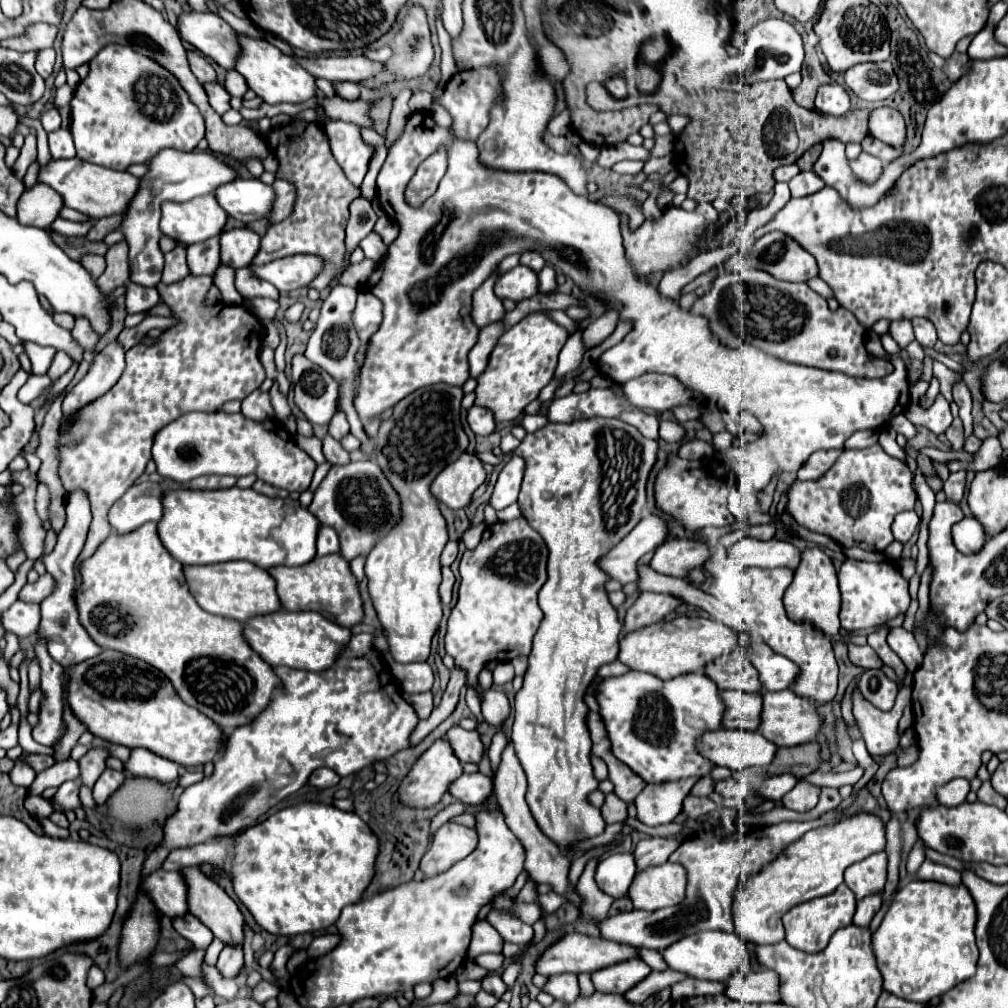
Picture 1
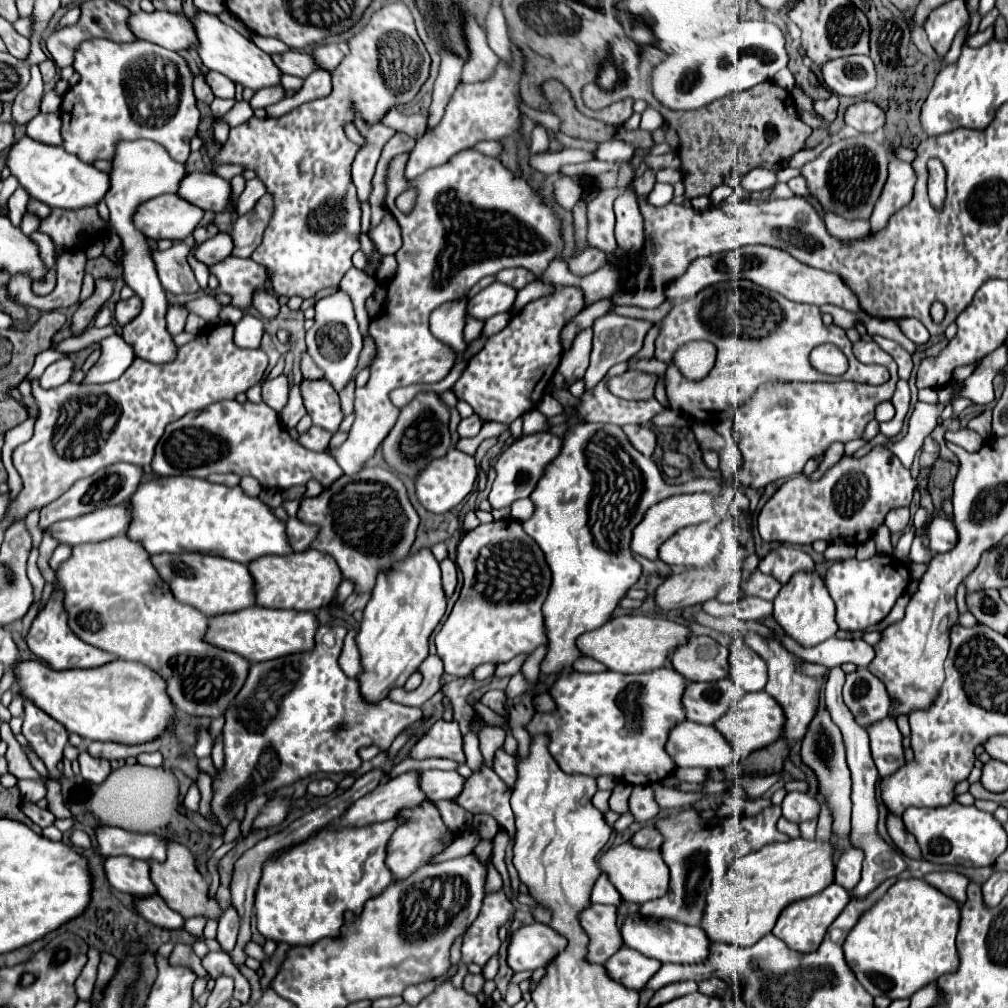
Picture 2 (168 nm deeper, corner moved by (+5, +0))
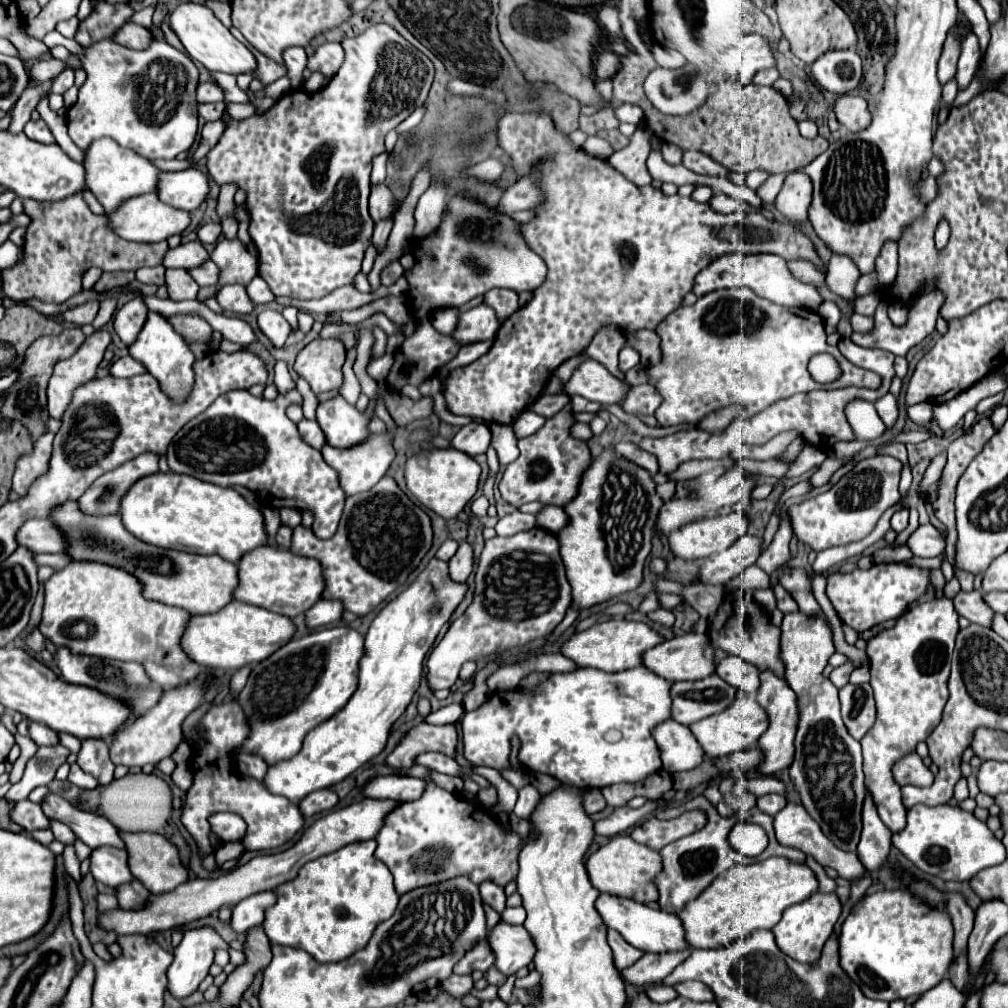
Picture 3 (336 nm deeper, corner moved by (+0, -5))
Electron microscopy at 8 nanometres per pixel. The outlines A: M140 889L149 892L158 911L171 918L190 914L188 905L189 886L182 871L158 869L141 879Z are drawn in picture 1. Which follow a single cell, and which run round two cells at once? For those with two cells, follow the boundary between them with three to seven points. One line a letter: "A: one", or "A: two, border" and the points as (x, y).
A: one

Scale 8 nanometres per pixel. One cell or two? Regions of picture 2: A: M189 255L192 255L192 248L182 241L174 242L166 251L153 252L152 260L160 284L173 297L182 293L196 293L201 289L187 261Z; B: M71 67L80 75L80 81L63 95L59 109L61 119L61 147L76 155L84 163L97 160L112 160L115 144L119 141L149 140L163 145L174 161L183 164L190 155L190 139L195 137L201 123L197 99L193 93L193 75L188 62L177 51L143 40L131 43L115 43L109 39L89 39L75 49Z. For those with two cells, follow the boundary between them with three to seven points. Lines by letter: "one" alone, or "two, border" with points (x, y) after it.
A: one
B: one

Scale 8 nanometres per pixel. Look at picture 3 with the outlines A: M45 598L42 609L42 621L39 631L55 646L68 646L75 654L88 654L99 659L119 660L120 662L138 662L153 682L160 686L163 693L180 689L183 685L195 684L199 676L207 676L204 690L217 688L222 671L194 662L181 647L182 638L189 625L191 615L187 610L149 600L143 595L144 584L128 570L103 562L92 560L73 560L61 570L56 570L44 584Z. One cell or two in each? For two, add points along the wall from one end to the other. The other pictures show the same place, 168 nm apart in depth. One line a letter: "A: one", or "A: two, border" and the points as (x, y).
A: one

